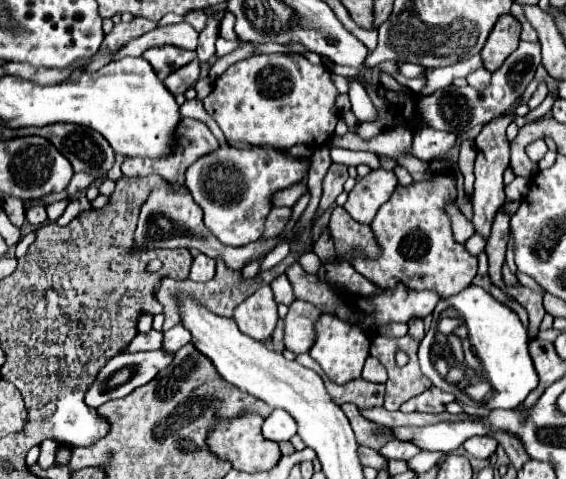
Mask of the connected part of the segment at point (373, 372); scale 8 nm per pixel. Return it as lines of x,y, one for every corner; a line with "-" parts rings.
368,357
366,359
366,365
364,365
364,371
362,371
362,377
368,379
368,381
384,383
386,381
386,369
374,357

